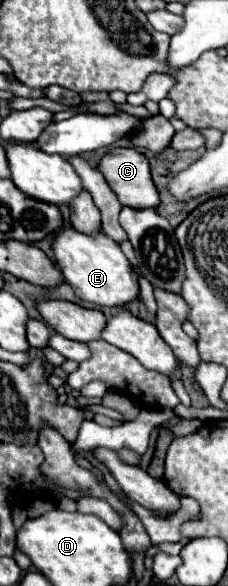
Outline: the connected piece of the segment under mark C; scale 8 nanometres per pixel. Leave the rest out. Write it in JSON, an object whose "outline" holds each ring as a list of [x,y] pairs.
{"outline":[[[111,149],[99,163],[109,187],[117,193],[121,205],[133,209],[157,209],[159,191],[151,179],[149,161],[137,149]]]}

